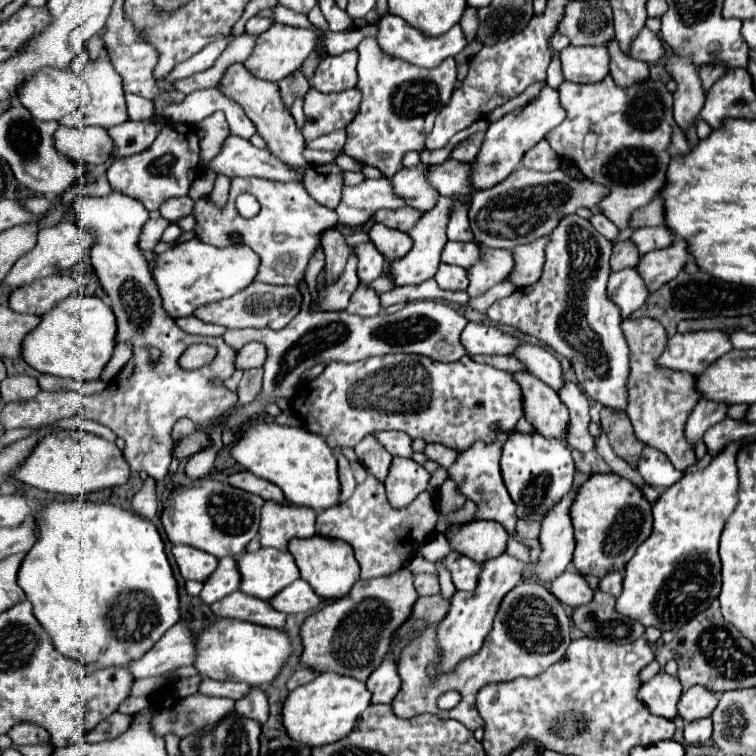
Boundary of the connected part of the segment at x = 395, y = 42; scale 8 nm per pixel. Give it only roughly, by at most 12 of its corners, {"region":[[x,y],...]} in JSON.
{"region":[[400,16],[380,20],[388,56],[434,68],[468,42],[460,24],[426,36]]}

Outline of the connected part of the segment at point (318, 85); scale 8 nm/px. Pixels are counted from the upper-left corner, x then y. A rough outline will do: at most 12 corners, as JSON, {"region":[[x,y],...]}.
{"region":[[358,52],[320,62],[312,86],[340,92],[356,84]]}

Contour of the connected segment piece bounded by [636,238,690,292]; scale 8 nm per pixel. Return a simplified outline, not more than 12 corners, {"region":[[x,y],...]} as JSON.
{"region":[[688,244],[652,250],[638,262],[638,272],[654,292],[674,280],[688,262]]}

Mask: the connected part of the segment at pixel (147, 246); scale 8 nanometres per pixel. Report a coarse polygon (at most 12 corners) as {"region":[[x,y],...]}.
{"region":[[164,218],[148,220],[138,246],[152,250],[170,222]]}

